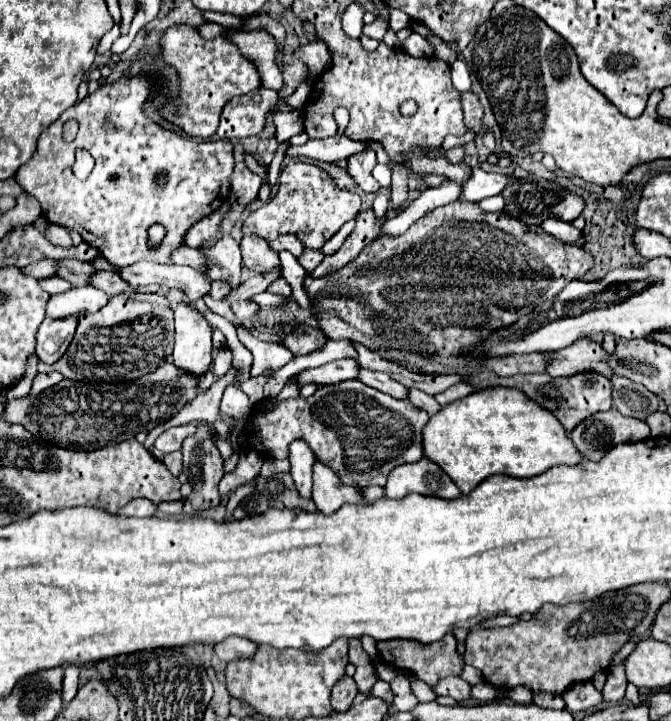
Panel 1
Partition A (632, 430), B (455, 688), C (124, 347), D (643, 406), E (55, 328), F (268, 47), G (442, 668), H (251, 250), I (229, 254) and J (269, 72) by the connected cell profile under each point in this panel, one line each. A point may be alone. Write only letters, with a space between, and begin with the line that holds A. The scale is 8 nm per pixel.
A
B
C
D
E
F J
G
H
I

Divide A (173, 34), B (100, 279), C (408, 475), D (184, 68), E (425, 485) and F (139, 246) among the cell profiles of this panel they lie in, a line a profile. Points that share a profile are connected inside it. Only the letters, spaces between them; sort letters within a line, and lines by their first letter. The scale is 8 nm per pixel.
A D
B
C E
F

